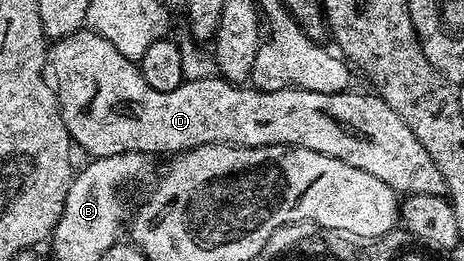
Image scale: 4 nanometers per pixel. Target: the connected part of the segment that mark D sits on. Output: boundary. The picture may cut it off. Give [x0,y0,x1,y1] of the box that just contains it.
[49,29,447,197]

